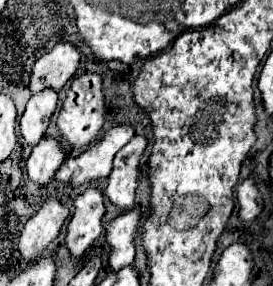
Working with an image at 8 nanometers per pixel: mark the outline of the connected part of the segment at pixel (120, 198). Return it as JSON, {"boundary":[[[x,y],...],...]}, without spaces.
{"boundary":[[[135,134],[113,160],[113,172],[109,174],[105,196],[121,210],[129,210],[133,206],[145,148],[147,136]]]}

